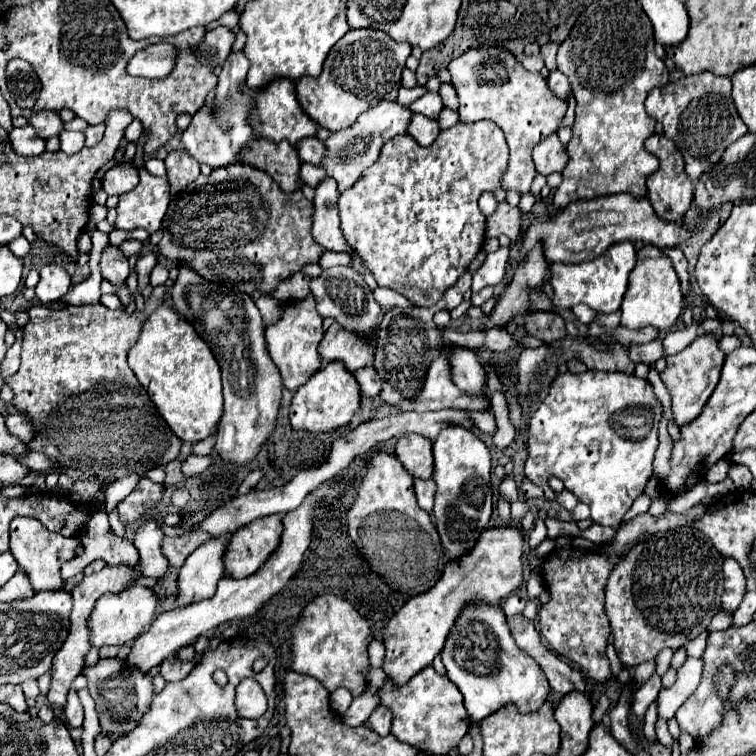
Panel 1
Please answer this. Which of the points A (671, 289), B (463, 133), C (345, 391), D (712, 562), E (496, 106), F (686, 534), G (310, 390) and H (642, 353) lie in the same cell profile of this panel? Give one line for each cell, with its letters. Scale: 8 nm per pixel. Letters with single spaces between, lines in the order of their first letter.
A
B
C G
D F
E
H

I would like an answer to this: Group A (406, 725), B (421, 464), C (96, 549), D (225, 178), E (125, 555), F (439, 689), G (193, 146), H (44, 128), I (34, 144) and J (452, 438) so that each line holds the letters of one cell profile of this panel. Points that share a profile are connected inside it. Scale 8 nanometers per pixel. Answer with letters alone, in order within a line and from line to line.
A F
B
C E
D
G
H
I
J

